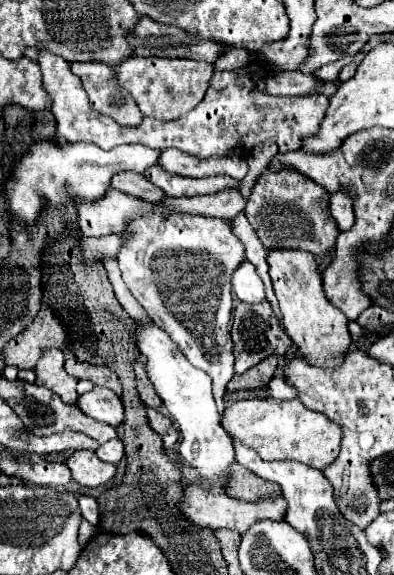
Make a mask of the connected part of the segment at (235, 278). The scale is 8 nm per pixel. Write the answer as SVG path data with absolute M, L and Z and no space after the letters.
M244 259L242 265L238 265L236 273L232 273L232 291L240 301L246 303L258 303L266 299L262 279L256 273L256 267Z

